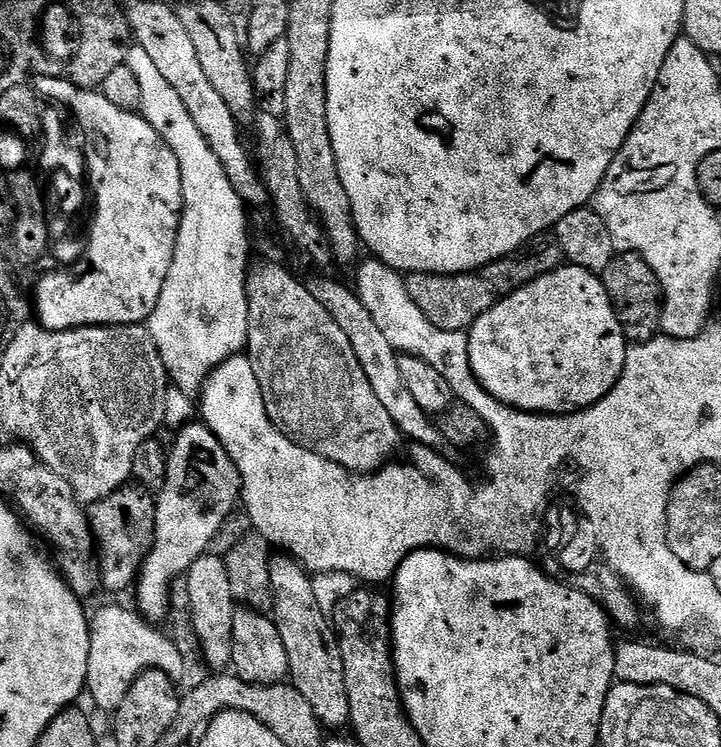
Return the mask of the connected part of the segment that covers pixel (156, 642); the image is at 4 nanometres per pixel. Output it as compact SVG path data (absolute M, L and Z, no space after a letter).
M112 604L109 608L100 608L90 620L92 633L90 634L90 662L88 663L88 683L86 685L87 695L92 695L92 700L108 714L115 713L117 706L126 698L126 690L130 690L132 683L146 670L160 668L168 676L180 678L184 672L184 656L180 648L164 632L159 632L153 621L144 619L139 611L128 608L119 608Z

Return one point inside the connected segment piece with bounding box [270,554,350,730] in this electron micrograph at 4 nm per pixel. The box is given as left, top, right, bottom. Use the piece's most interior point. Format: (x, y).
(315, 669)

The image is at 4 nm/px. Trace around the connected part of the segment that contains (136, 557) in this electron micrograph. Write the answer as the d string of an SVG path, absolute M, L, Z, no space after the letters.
M129 482L123 488L114 490L106 498L96 501L87 509L88 521L92 527L92 535L96 537L98 545L98 563L100 565L100 582L112 592L124 592L137 583L140 568L146 562L150 550L154 546L156 537L156 496L144 485Z

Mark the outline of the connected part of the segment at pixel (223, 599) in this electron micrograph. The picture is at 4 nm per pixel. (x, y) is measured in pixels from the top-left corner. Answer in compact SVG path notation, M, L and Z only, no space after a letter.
M213 554L199 556L186 573L188 580L188 600L192 603L192 628L200 643L200 652L209 664L209 669L224 670L231 665L234 654L234 614L238 602L230 590L230 574L227 563Z

